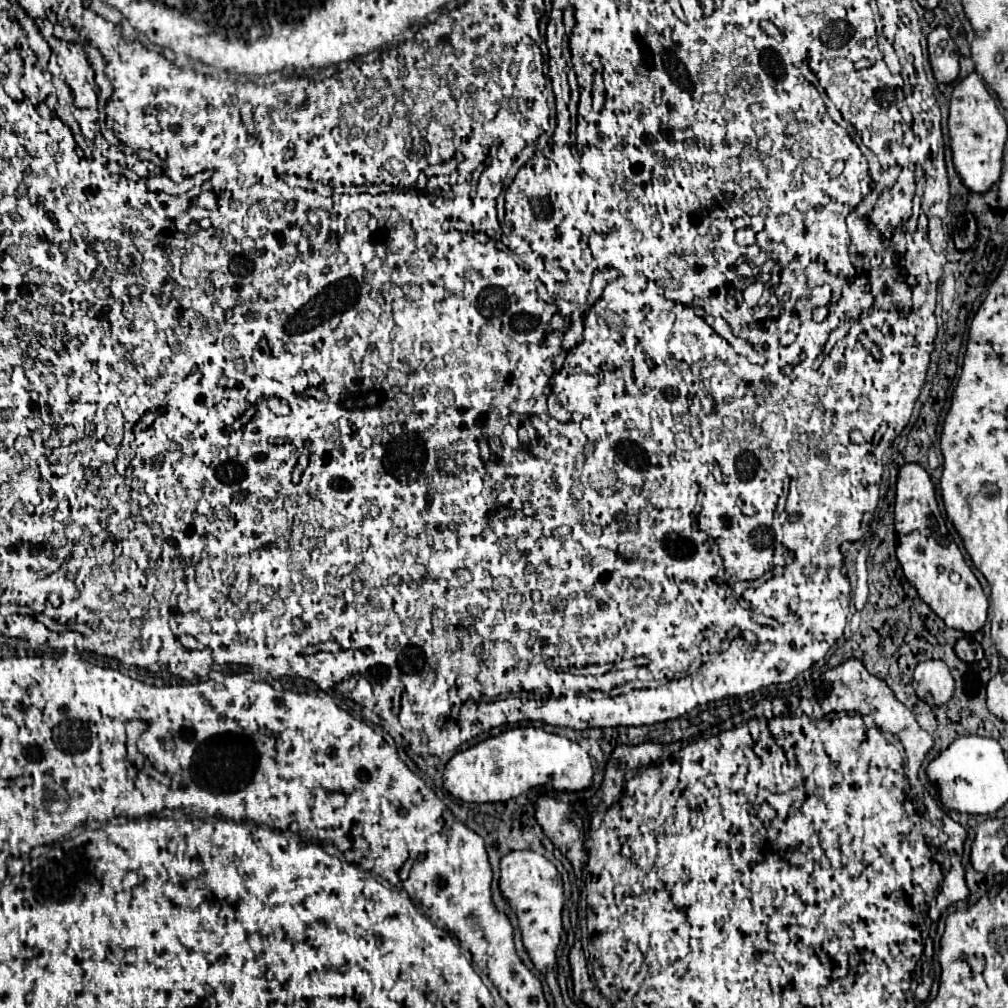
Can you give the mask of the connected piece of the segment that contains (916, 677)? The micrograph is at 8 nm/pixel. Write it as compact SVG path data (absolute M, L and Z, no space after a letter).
M927 660L917 664L913 672L913 690L923 702L941 706L953 696L953 688L955 680L943 660Z

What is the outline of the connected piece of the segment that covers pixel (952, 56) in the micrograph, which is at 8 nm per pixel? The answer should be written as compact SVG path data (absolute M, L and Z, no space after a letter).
M937 26L929 36L929 62L937 82L951 84L959 76L959 52L945 26Z

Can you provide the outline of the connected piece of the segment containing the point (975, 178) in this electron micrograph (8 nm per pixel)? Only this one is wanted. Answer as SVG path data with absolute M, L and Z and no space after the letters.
M971 72L965 80L961 80L951 94L949 138L953 150L953 164L963 184L971 192L989 190L995 180L999 180L1003 146L1007 142L1007 122L977 72Z

